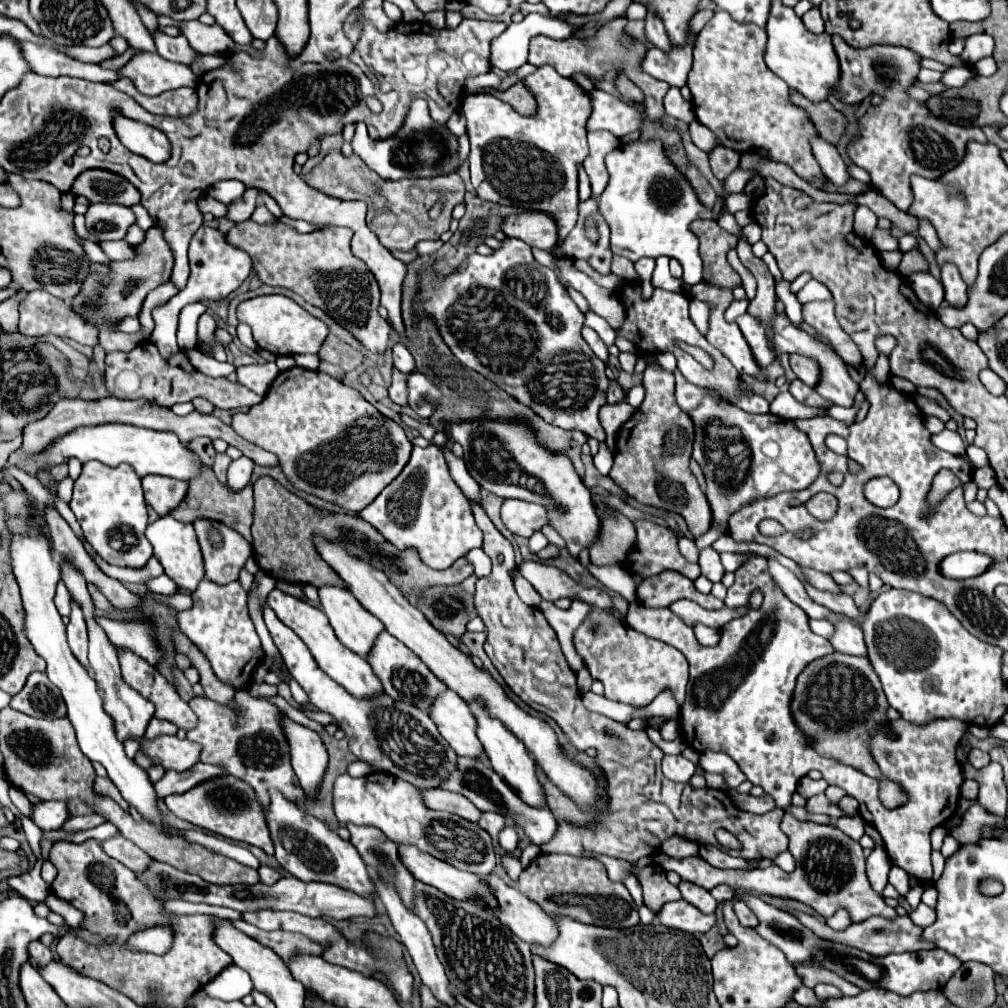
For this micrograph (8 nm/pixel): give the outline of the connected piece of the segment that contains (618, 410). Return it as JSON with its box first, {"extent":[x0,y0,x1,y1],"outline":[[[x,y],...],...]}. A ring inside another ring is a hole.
{"extent":[599,401,633,449],"outline":[[[619,401],[619,403],[613,403],[613,405],[609,405],[609,403],[605,403],[603,407],[601,407],[601,411],[599,411],[599,419],[601,419],[601,425],[603,425],[603,429],[605,429],[605,433],[607,433],[607,445],[613,449],[613,445],[615,445],[615,433],[617,433],[617,429],[633,415],[633,407],[627,403],[627,401]]]}

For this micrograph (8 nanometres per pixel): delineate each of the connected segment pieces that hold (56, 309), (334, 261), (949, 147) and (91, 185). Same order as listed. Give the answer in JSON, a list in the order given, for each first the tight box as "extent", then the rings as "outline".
[{"extent":[19,291,97,345],"outline":[[[31,291],[27,295],[27,299],[19,305],[19,331],[23,335],[57,335],[57,337],[69,337],[75,339],[83,345],[97,345],[97,329],[93,329],[93,325],[85,325],[85,321],[81,321],[81,317],[77,317],[71,309],[67,301],[61,301],[57,297],[53,297],[47,291]]]},{"extent":[227,219,391,351],"outline":[[[249,219],[237,223],[227,233],[227,241],[251,255],[253,267],[263,283],[287,287],[299,293],[307,303],[321,305],[321,309],[345,327],[367,351],[387,351],[391,325],[377,313],[379,287],[375,277],[349,249],[349,229],[317,229],[313,233],[299,235],[279,221],[273,225],[259,225]]]},{"extent":[833,35,987,211],"outline":[[[833,35],[833,47],[835,47],[835,53],[841,63],[841,81],[837,85],[837,97],[841,97],[847,103],[863,101],[869,95],[869,91],[885,97],[885,101],[881,105],[873,105],[865,113],[865,117],[859,119],[861,137],[849,147],[849,157],[853,159],[855,165],[859,165],[871,173],[871,181],[873,181],[873,185],[877,185],[877,191],[881,195],[885,195],[897,209],[907,211],[913,203],[911,175],[937,179],[961,163],[961,157],[965,157],[965,153],[967,153],[969,141],[987,143],[985,133],[979,127],[965,129],[965,127],[959,127],[959,125],[953,125],[953,123],[947,123],[941,119],[931,121],[933,115],[927,109],[923,109],[921,101],[907,97],[905,89],[917,79],[917,73],[919,73],[919,55],[917,53],[913,53],[909,49],[901,49],[901,47],[891,47],[891,45],[873,45],[869,49],[853,49],[851,45],[845,45],[845,41],[841,41],[841,37],[837,37],[837,35]]]},{"extent":[71,169,141,205],"outline":[[[107,169],[83,171],[71,185],[71,191],[73,195],[87,197],[89,203],[97,203],[97,199],[107,199],[111,203],[123,205],[123,201],[129,201],[129,197],[133,197],[137,203],[141,199],[141,193],[125,177]]]}]

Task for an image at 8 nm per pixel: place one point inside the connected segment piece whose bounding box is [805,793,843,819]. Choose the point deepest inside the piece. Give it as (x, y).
(817, 804)

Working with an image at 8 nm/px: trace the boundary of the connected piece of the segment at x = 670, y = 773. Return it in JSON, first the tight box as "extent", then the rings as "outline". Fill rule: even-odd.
{"extent":[663,755,695,781],"outline":[[[665,755],[663,757],[663,775],[671,781],[689,781],[695,773],[695,765],[683,755]]]}

